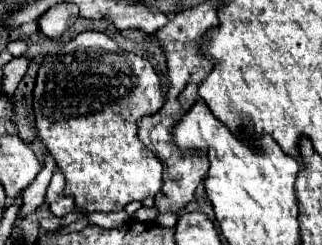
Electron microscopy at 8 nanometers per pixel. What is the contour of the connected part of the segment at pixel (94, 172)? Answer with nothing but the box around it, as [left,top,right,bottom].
[34,33,164,213]

